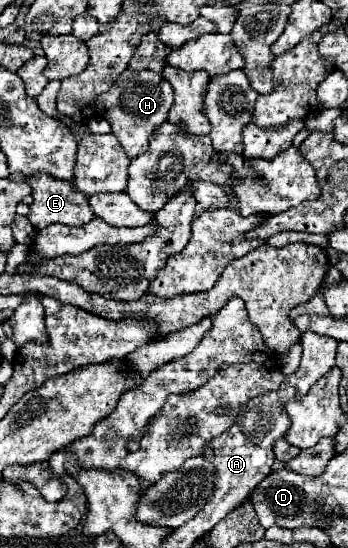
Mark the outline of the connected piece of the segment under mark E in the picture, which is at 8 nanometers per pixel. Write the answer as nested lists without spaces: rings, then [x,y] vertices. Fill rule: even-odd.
[[[48,174],[30,176],[26,182],[32,186],[32,204],[26,218],[34,228],[42,230],[48,224],[84,226],[94,218],[88,198],[82,192],[74,192],[68,182]]]

